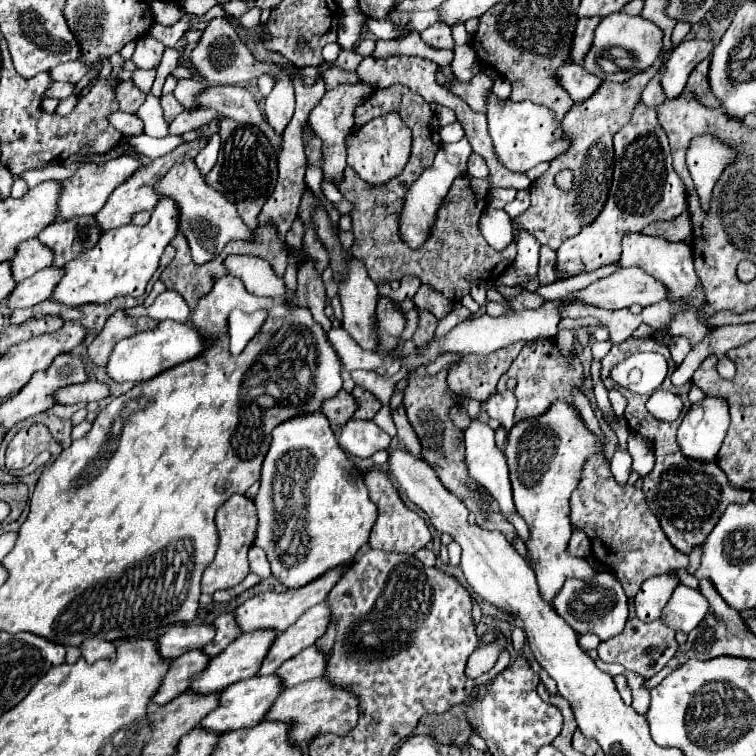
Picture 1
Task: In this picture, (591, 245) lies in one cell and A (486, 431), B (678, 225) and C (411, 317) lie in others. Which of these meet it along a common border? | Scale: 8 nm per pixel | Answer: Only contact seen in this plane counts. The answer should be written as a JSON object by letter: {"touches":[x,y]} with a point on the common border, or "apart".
{"A":"apart","B":{"touches":[663,220]},"C":"apart"}

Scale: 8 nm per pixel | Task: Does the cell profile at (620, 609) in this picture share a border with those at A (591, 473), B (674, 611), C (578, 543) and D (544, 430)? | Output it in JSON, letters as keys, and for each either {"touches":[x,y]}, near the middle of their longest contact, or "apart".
{"A":{"touches":[621,584]},"B":"apart","C":"apart","D":{"touches":[573,578]}}

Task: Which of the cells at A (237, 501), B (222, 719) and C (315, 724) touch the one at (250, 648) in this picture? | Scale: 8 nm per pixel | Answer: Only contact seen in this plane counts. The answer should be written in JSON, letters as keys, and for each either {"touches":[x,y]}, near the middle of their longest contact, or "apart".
{"A":"apart","B":{"touches":[235,683]},"C":"apart"}

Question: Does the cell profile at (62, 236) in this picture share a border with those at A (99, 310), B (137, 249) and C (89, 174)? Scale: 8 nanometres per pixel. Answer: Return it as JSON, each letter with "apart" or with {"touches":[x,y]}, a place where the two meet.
{"A":"apart","B":{"touches":[83,251]},"C":{"touches":[74,218]}}

